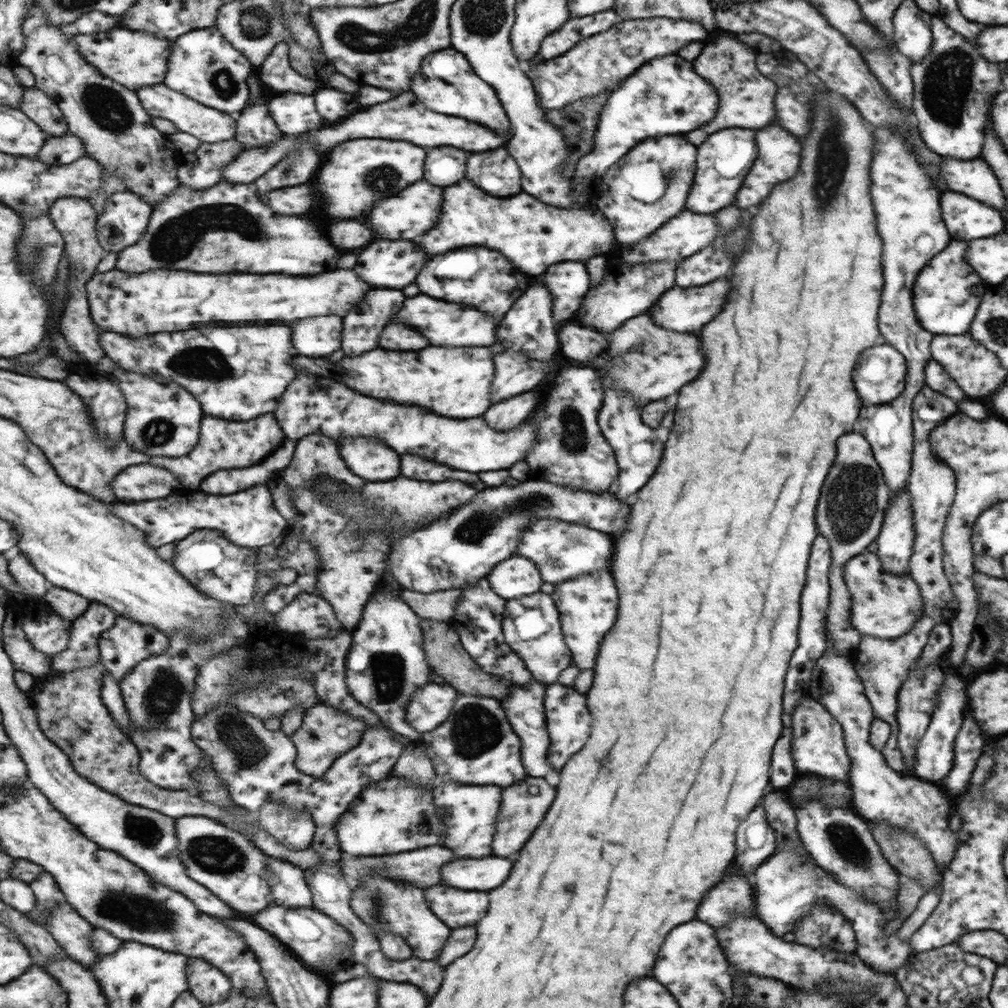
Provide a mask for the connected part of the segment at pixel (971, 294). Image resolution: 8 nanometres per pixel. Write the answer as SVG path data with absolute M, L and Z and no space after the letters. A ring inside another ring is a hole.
M950 239L949 248L941 250L933 256L929 262L929 268L925 268L925 272L921 272L921 276L917 277L917 284L913 287L913 308L917 308L917 320L921 320L921 328L934 335L961 335L966 334L971 327L971 320L975 318L977 308L979 307L982 295L986 292L985 282L971 270L967 260L963 256L963 252L967 251L969 240Z

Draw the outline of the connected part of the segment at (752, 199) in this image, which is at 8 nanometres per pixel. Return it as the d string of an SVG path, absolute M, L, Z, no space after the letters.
M769 126L769 128L757 129L757 164L753 164L753 172L749 172L749 180L745 180L745 184L741 184L741 190L737 191L737 198L733 199L732 205L737 208L747 208L753 206L757 202L761 202L769 190L773 188L773 184L779 184L787 178L791 178L799 166L799 142L795 136L787 134L785 128L779 126Z

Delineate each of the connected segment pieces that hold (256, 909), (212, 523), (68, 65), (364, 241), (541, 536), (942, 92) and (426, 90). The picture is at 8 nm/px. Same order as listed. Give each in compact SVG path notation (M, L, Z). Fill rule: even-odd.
M182 816L176 819L176 833L180 843L178 852L186 872L193 880L204 884L213 895L241 914L257 914L275 905L272 888L263 872L268 867L269 856L249 836L232 829L208 816Z
M257 485L233 496L211 496L199 494L193 496L171 496L169 504L165 499L141 502L113 502L110 511L125 522L136 526L146 534L146 541L155 548L179 542L195 531L211 529L221 533L233 544L249 548L267 547L281 534L289 530L287 519L275 508L271 490L266 485Z
M35 2L35 5L29 9L24 22L26 45L20 54L18 63L30 68L35 75L36 87L43 92L47 91L48 95L58 102L68 120L68 130L82 139L90 156L97 159L106 170L120 174L126 180L127 190L145 198L149 204L155 207L160 202L164 202L180 186L178 165L170 169L165 167L165 146L169 144L169 138L153 126L153 118L145 110L138 91L105 77L101 70L86 61L77 43L72 39L73 35L67 36L63 32L61 28L63 24L53 24L48 18L49 15L45 15L39 2Z
M341 220L333 226L327 226L332 243L343 250L343 248L363 248L373 242L373 230L369 230L365 224L357 220Z
M537 519L529 523L516 542L517 555L527 557L539 566L540 576L547 583L560 583L585 572L607 570L613 560L613 539L609 533L585 525L566 523L559 519Z
M939 16L931 18L932 44L930 52L919 62L912 62L912 103L911 114L917 121L916 129L923 144L941 156L950 156L959 160L978 158L984 144L984 122L988 120L985 114L989 111L990 96L999 92L1001 83L1001 70L997 63L989 62L980 55L976 43L967 40L960 33L953 32L947 23Z
M451 47L432 52L423 60L421 72L413 76L412 91L421 104L424 104L425 108L433 108L433 112L445 112L446 115L475 121L497 131L504 138L503 147L511 138L510 122L496 91L476 76L466 57Z

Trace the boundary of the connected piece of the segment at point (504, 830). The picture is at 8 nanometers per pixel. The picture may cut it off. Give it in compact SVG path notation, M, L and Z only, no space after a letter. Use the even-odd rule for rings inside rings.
M528 774L525 780L504 787L505 796L500 796L501 816L496 816L497 836L493 836L493 854L501 858L507 858L509 854L517 852L527 842L531 832L543 820L543 814L555 796L555 790L547 784L543 777L531 778Z

